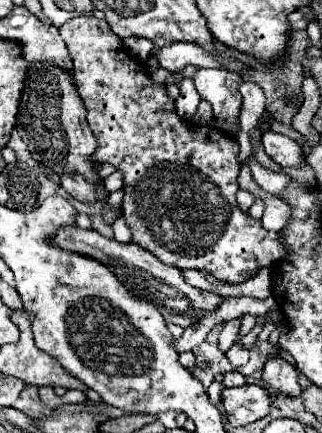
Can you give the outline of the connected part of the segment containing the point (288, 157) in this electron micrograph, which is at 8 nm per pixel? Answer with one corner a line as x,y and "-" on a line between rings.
264,132
262,134
262,146
264,152
280,166
290,166
290,168
298,168
298,166
306,166
306,154
302,152
302,148
290,140
284,134
276,134
276,132

